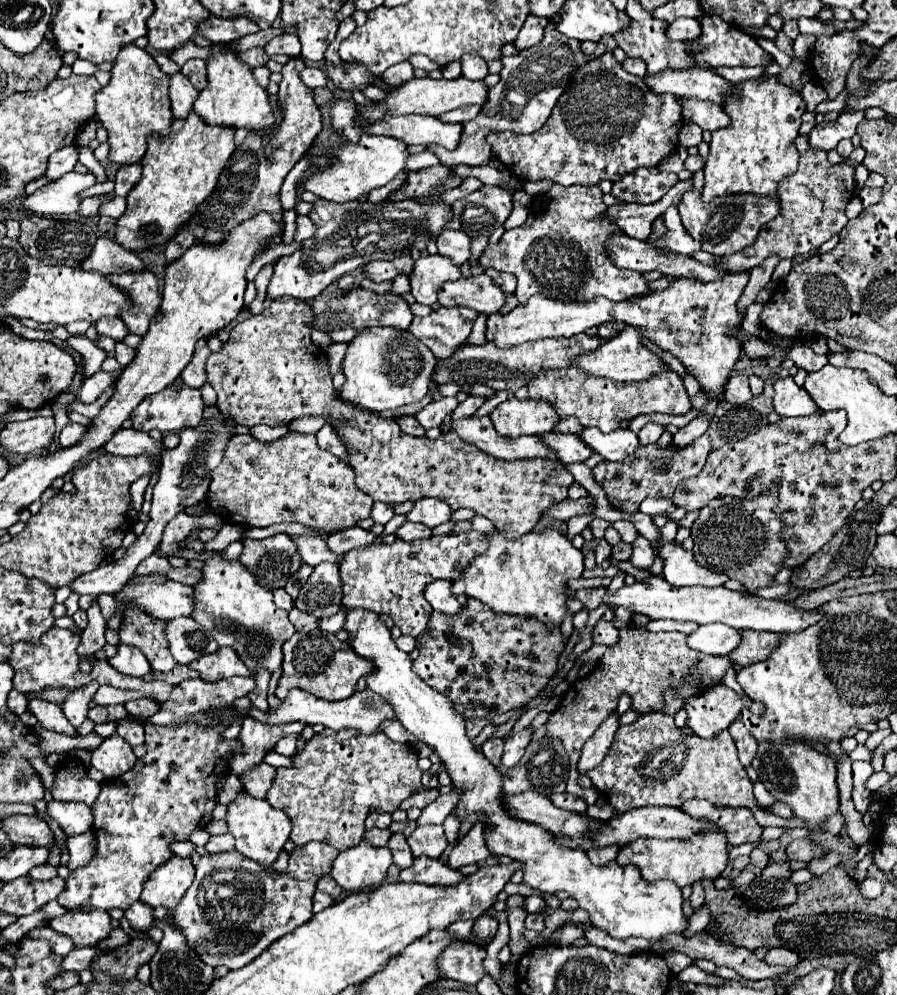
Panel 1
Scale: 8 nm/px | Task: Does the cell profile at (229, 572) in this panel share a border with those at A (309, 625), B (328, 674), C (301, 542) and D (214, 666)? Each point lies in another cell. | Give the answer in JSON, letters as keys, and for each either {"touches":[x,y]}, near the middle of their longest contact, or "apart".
{"A":{"touches":[291,622]},"B":{"touches":[282,648]},"C":"apart","D":{"touches":[237,656]}}

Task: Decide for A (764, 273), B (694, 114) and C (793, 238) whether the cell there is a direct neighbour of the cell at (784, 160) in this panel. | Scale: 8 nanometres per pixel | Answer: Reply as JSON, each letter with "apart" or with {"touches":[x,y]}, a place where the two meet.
{"A":"apart","B":{"touches":[727,116]},"C":{"touches":[797,165]}}

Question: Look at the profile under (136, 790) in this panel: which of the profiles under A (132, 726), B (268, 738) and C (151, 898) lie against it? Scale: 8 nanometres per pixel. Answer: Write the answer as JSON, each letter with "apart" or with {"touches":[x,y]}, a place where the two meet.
{"A":{"touches":[144,731]},"B":{"touches":[235,752]},"C":{"touches":[151,873]}}

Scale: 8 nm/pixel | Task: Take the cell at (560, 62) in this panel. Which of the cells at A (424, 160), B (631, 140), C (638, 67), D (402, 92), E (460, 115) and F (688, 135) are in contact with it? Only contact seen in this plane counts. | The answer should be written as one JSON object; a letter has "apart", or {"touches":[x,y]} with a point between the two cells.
{"A":{"touches":[435,155]},"B":{"touches":[545,121]},"C":"apart","D":{"touches":[486,98]},"E":{"touches":[474,116]},"F":"apart"}

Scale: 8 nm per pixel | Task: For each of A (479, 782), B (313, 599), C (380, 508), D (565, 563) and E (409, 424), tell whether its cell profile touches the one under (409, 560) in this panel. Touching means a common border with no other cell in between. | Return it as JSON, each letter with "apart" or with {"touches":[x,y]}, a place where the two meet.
{"A":{"touches":[365,608]},"B":{"touches":[341,582]},"C":"apart","D":{"touches":[473,558]},"E":"apart"}

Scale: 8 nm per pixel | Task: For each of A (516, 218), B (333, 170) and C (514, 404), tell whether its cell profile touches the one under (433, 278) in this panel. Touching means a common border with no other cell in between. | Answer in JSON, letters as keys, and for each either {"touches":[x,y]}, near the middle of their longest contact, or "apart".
{"A":"apart","B":"apart","C":"apart"}

